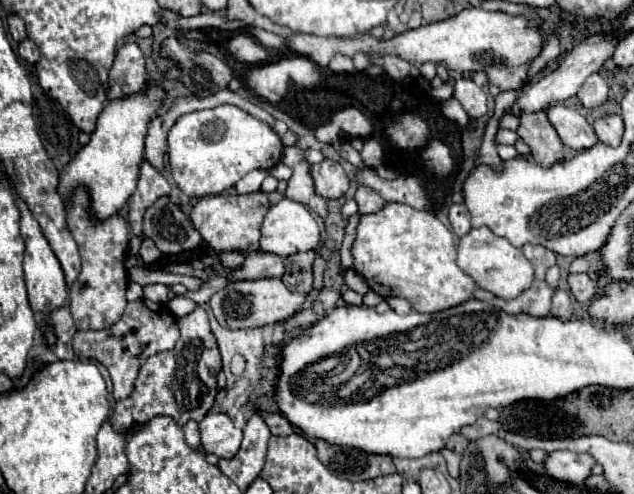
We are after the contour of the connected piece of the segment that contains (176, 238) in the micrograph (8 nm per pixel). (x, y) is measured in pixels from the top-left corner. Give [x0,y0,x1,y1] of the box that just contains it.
[129,196,203,256]

